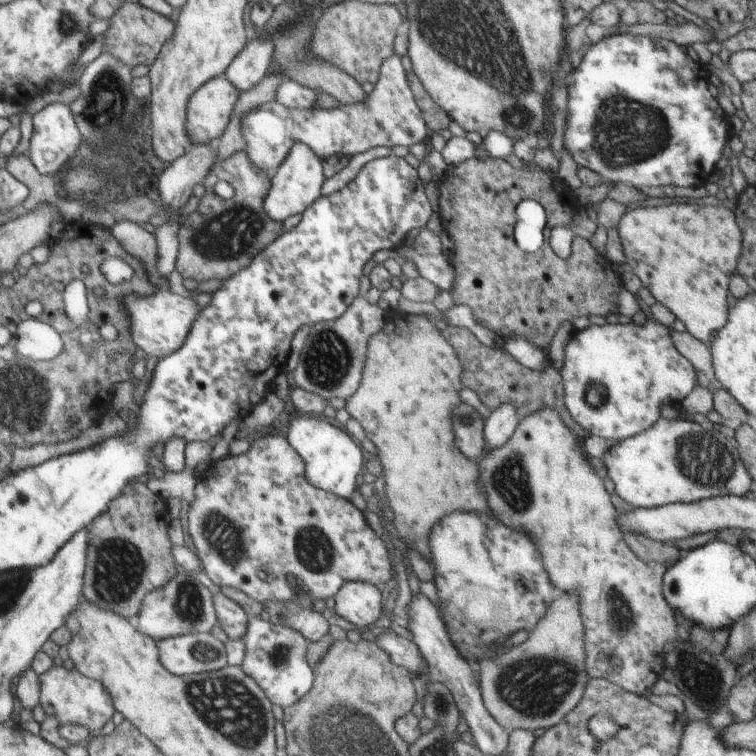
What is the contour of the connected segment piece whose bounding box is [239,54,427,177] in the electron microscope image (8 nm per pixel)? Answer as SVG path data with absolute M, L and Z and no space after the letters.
M393 54L383 60L377 83L363 102L339 104L330 110L297 110L287 108L277 101L262 103L247 112L241 120L239 129L245 138L246 156L256 168L261 168L263 172L267 172L267 176L273 177L292 148L299 143L311 150L319 150L319 156L323 156L323 160L335 160L336 156L345 157L347 161L375 146L410 147L417 142L421 143L427 134L423 124L425 118L421 118L422 110L418 108L414 96L411 96L413 90L409 90L407 82L401 62Z

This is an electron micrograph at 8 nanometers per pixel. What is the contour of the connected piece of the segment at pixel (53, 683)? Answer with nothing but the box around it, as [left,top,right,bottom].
[41,665,115,735]

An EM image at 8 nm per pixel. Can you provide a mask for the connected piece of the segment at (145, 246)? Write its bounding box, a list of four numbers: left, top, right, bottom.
[111,220,168,289]

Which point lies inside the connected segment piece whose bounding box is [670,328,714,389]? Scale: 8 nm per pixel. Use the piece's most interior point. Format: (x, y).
(698, 354)

